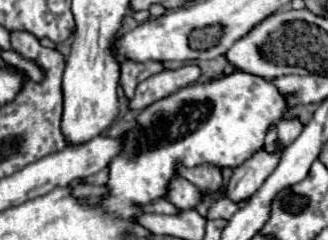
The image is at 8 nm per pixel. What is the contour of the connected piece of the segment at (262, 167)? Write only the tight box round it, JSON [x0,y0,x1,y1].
[228,142,282,202]

